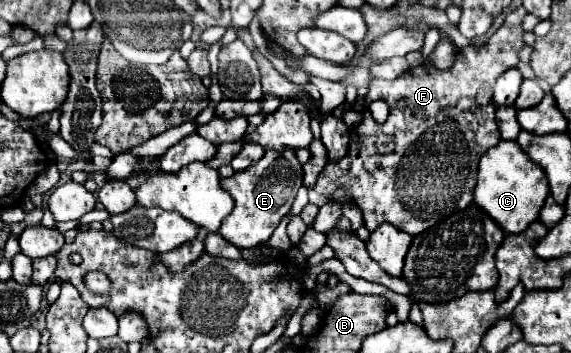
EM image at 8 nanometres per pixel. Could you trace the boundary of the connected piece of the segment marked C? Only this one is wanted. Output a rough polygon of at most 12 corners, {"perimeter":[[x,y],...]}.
{"perimeter":[[500,140],[480,158],[474,202],[506,234],[536,222],[546,174]]}

